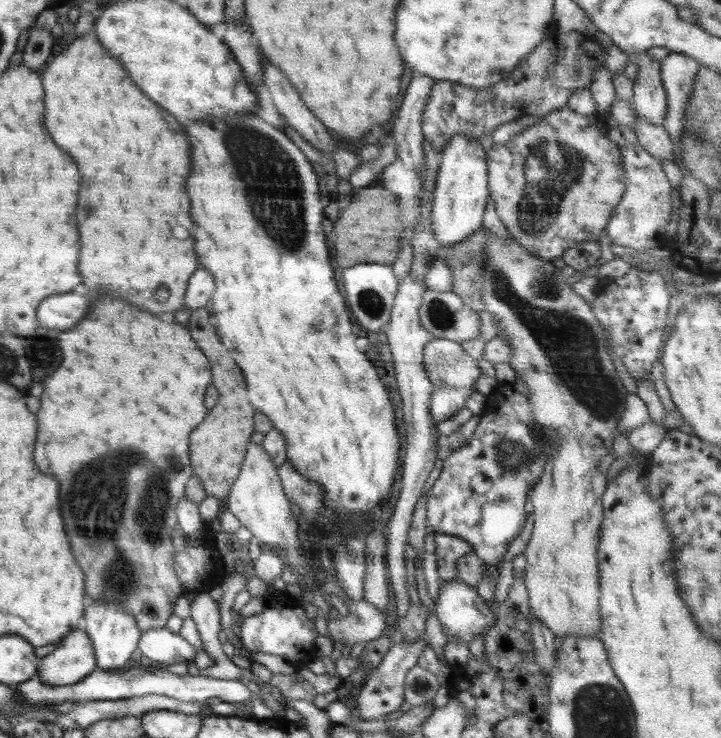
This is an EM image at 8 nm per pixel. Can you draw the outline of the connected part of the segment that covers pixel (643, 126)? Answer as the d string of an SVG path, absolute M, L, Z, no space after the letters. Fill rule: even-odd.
M635 113L635 117L636 125L632 129L638 138L638 143L644 146L644 149L654 159L658 159L660 162L664 160L673 161L674 145L670 142L670 136L668 136L664 127L648 123L645 118L637 116L637 113Z

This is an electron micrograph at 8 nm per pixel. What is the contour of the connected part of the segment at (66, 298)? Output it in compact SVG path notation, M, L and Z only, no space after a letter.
M67 292L53 294L45 298L38 306L36 318L40 326L56 328L56 330L70 330L76 326L82 318L88 316L88 310L92 306L92 300L82 296L82 292Z

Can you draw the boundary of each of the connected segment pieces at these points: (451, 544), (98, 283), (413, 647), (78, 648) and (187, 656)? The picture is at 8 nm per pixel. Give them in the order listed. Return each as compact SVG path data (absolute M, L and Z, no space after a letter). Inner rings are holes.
M442 532L435 533L436 549L433 554L436 572L443 581L458 580L457 560L473 552L473 546L463 538Z
M93 29L81 37L77 37L75 41L66 47L66 50L52 58L52 61L47 63L42 69L40 76L42 76L41 79L46 96L44 98L44 102L46 102L46 118L44 118L46 128L48 128L50 136L52 136L52 140L56 142L56 146L62 148L64 152L68 152L74 158L74 162L80 166L80 170L82 170L80 198L78 198L78 208L76 208L76 222L78 222L80 242L82 242L80 260L78 260L80 276L84 278L82 284L90 292L108 292L112 296L124 298L124 300L132 302L134 306L140 306L142 310L148 310L148 312L156 314L158 318L162 318L166 312L176 312L176 310L182 309L184 307L183 298L187 289L188 278L200 266L198 266L198 260L196 260L194 242L190 238L192 228L194 228L194 222L190 218L190 200L188 200L188 194L186 194L186 178L188 178L188 170L190 170L190 144L186 142L186 136L180 132L182 130L180 124L174 120L172 114L166 112L166 116L164 116L162 114L162 108L156 102L152 102L150 98L146 98L136 86L132 86L132 80L126 74L126 70L122 68L122 63L107 53L107 50L100 44ZM174 230L178 230L180 234L186 232L186 238L174 236ZM162 288L168 290L170 296L160 302L156 298L156 292L162 290Z
M422 634L418 636L414 642L402 642L396 644L390 651L382 657L380 665L374 669L371 674L366 678L362 691L359 693L358 710L356 709L355 715L360 720L376 720L382 719L391 712L400 708L402 701L405 699L405 677L408 675L410 669L416 667L416 663L422 655L424 643L427 642L427 636Z
M79 627L60 640L51 655L40 658L36 676L44 685L67 686L82 681L96 669L92 640Z
M166 627L162 629L151 629L142 634L139 639L137 650L152 661L165 663L167 665L192 664L197 656L194 650L182 636L170 632Z

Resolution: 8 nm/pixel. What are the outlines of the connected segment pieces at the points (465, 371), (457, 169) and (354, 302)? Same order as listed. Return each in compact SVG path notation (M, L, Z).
M450 339L431 340L423 350L423 365L433 386L475 389L474 382L483 374L478 361Z
M456 134L439 158L439 171L432 193L431 227L436 240L444 248L462 242L470 234L484 228L482 218L490 192L487 184L487 157L479 140Z
M361 263L343 271L342 282L347 294L348 309L356 316L359 324L372 332L379 332L391 317L391 310L397 294L399 282L390 265Z

